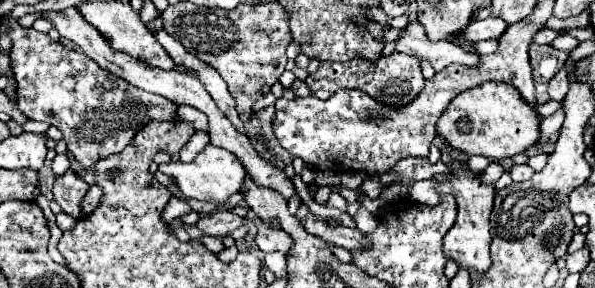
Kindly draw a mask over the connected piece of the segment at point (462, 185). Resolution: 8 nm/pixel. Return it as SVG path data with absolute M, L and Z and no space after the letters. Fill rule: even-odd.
M447 144L441 146L441 160L449 162L451 158L459 160L463 164L461 170L455 172L455 178L449 180L449 182L433 182L433 180L421 180L415 183L409 183L407 186L407 192L410 198L413 200L419 200L423 204L439 204L441 200L441 194L453 194L455 200L457 200L457 220L451 228L451 232L445 234L445 240L443 240L443 252L447 256L447 260L453 260L459 268L467 270L467 272L487 272L489 266L491 266L491 252L489 252L489 246L491 246L491 210L493 210L493 196L495 196L495 188L493 186L485 186L481 184L477 178L475 178L475 172L471 172L467 166L465 166L465 160L467 156L463 156L461 152L449 148Z

